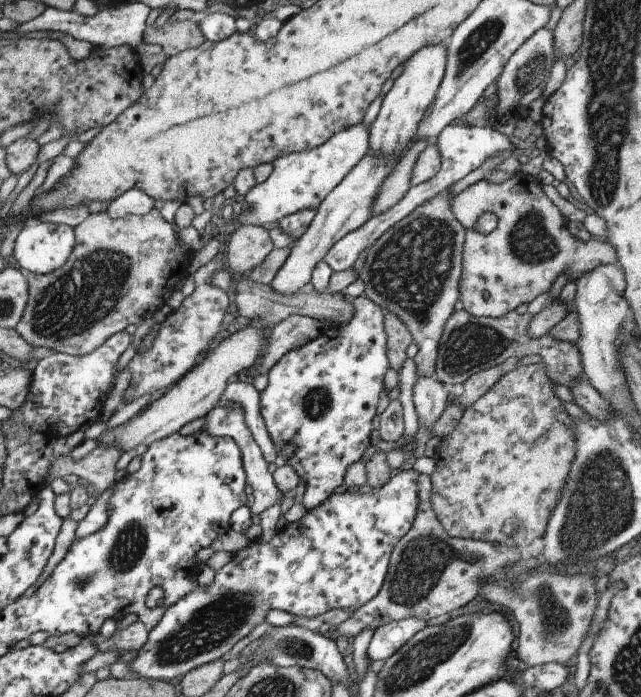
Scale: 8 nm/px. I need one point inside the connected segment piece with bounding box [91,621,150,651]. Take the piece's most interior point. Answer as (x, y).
(134, 637)

